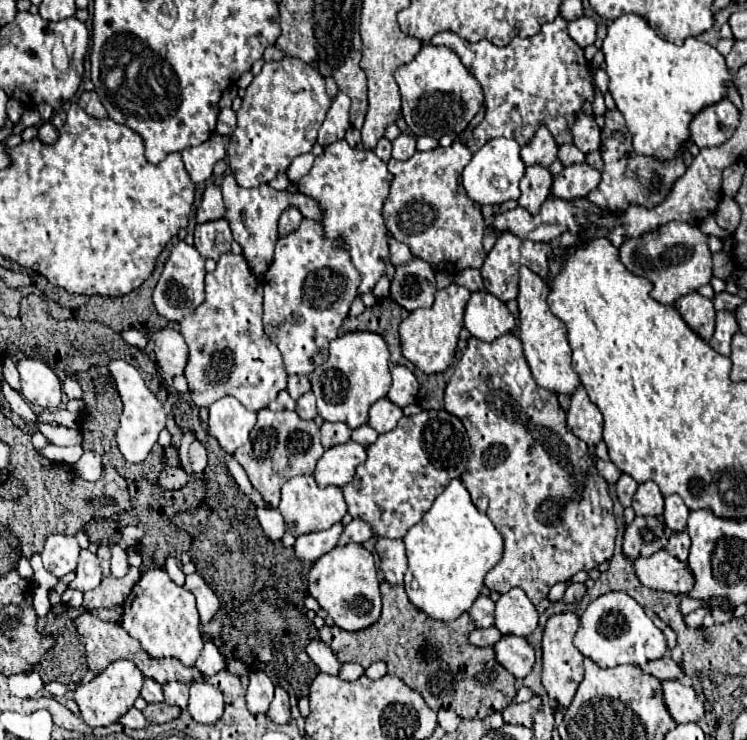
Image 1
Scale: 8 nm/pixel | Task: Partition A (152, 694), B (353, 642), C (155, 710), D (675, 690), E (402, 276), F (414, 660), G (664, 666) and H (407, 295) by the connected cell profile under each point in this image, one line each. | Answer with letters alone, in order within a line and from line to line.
A
B F
C
D
E H
G

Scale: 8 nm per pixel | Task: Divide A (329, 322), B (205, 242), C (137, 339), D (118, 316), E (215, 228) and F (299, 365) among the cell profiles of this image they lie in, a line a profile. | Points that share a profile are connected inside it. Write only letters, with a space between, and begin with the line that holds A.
A F
B E
C
D

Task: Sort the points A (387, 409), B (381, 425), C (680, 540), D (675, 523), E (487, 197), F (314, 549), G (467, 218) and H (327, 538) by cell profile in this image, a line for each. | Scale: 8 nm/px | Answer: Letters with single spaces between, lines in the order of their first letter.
A B
C
D
E
F H
G

